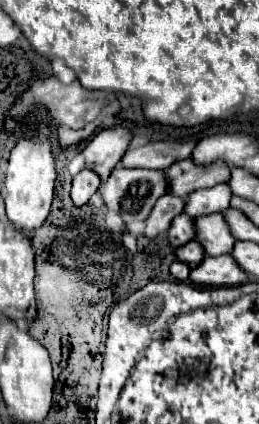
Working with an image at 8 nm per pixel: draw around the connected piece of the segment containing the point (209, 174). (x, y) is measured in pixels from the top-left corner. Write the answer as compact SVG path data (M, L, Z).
M190 158L188 160L176 160L176 164L166 168L168 194L186 198L194 190L212 188L216 184L226 182L228 176L230 176L230 168L224 162L214 162L212 166L200 168Z

